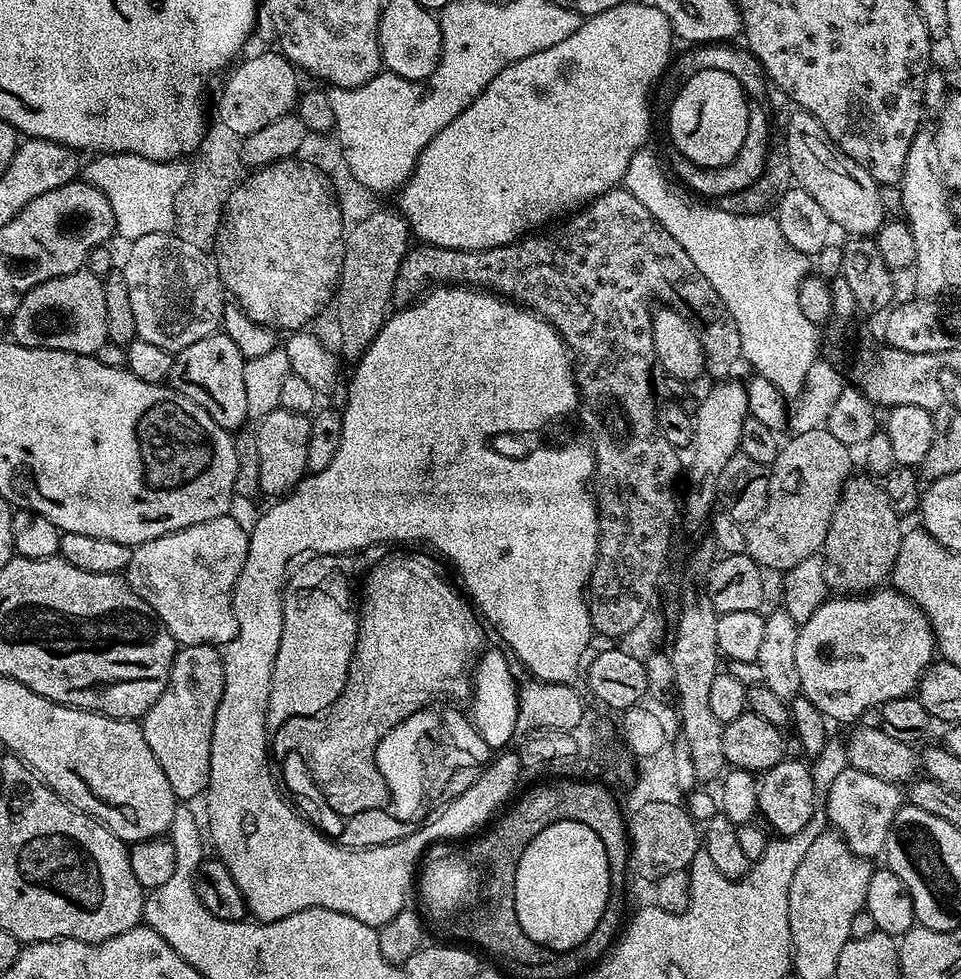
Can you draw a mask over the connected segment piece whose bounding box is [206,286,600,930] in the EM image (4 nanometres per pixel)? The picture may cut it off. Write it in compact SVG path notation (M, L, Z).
M436 286L407 307L401 307L399 310L393 311L385 319L384 325L378 330L374 342L370 342L367 350L360 355L359 360L355 361L353 368L356 369L353 370L352 381L348 384L348 405L342 408L340 417L342 438L338 442L338 454L334 458L334 462L330 462L330 466L326 466L326 470L305 475L304 479L291 492L287 493L283 498L269 503L272 505L257 518L256 525L251 525L248 533L246 566L242 566L242 574L238 574L238 582L234 586L234 594L232 595L232 605L236 615L236 637L227 644L222 652L225 686L222 688L221 701L218 702L217 714L214 716L213 734L210 738L210 776L206 791L206 799L208 798L206 832L210 837L211 847L212 844L216 847L215 855L226 866L226 870L230 870L230 878L234 878L234 882L242 894L245 909L251 915L253 912L257 921L266 924L281 920L290 914L301 912L307 908L325 908L326 910L334 910L338 914L350 914L350 918L358 918L358 922L366 922L366 926L379 930L383 924L390 922L390 918L394 918L394 914L401 912L409 903L408 891L411 888L413 891L414 877L417 875L418 865L421 863L424 853L434 844L456 842L461 838L468 838L479 833L513 799L514 793L517 791L516 783L519 782L520 771L522 771L519 755L515 751L510 752L511 750L508 750L497 755L500 757L497 758L496 756L484 768L486 770L483 769L479 773L477 780L468 790L456 799L449 799L447 801L448 805L436 817L433 815L427 822L421 823L416 832L410 834L409 837L402 838L401 841L390 842L388 845L380 845L377 848L348 849L344 848L340 843L332 840L330 842L326 837L319 836L280 797L281 789L278 787L276 780L275 782L272 781L272 772L268 769L268 760L270 761L268 699L272 689L274 658L278 654L278 642L282 642L284 585L290 572L288 563L295 556L301 555L300 557L303 557L305 554L331 554L333 552L359 552L360 549L371 544L387 545L388 540L425 540L426 543L433 544L441 552L439 555L445 561L448 559L456 567L457 574L464 579L465 589L463 588L463 591L470 597L471 603L478 609L479 615L486 621L487 627L489 629L492 627L504 639L503 647L513 657L516 655L515 659L523 664L529 673L532 672L531 675L535 679L544 680L548 684L566 684L575 681L576 671L579 668L581 671L582 661L585 659L584 651L587 650L588 643L594 639L590 614L588 613L586 589L596 564L598 542L600 541L600 531L598 530L600 519L596 513L594 492L590 487L590 481L596 475L596 458L592 455L591 447L584 443L564 444L561 448L536 448L529 456L524 456L521 460L515 460L512 456L503 456L502 453L495 452L488 445L488 439L491 436L498 435L499 432L532 432L535 428L540 428L543 424L558 419L559 416L568 416L575 410L581 393L578 391L574 375L574 361L569 353L568 345L554 330L554 326L547 324L544 319L537 316L530 309L514 304L511 300L506 300L497 293L471 286Z

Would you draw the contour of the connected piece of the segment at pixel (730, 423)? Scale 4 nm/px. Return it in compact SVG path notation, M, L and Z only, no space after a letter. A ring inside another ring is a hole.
M724 378L716 384L700 400L692 422L692 469L687 469L688 497L683 497L682 512L688 515L690 523L702 523L709 519L710 513L716 504L716 478L720 475L722 466L730 462L740 452L740 439L742 438L742 426L749 419L748 395L741 381Z

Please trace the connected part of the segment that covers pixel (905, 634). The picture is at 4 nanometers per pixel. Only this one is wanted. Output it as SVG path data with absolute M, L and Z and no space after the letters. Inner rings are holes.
M881 586L863 594L840 594L825 600L809 620L799 625L798 642L794 646L794 662L798 662L800 692L829 721L848 724L863 712L879 709L894 698L913 695L922 674L937 655L936 638L926 614L913 600L891 586Z

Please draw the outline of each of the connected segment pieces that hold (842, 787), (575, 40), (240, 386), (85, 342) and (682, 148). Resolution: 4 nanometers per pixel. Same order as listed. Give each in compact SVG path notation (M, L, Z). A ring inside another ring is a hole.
M850 767L834 778L826 801L829 825L844 837L851 852L865 858L879 857L883 853L894 814L898 814L901 806L902 792L897 785Z
M622 2L610 10L587 17L580 28L574 30L570 38L562 38L558 46L550 46L538 54L530 54L530 58L522 58L517 64L506 66L506 70L502 70L502 74L498 74L498 78L494 78L494 82L490 82L490 86L486 86L486 90L482 90L482 94L478 94L478 98L474 98L474 102L470 102L470 106L466 106L466 110L462 110L462 114L458 114L454 122L450 122L450 126L443 128L428 143L414 166L412 176L404 183L404 187L399 189L398 211L407 222L411 235L415 239L417 236L416 240L425 245L455 248L458 251L482 251L503 244L515 244L517 240L583 209L603 192L617 187L624 179L626 166L630 166L630 158L634 158L636 151L649 143L648 95L653 95L658 81L673 59L672 40L674 41L672 24L666 18L666 14L662 14L662 10L656 8L655 3Z
M217 330L212 335L194 342L194 346L186 346L182 351L175 353L172 361L170 386L178 394L190 398L218 426L227 432L235 433L245 427L249 419L246 404L246 389L243 382L244 355L226 338L223 331Z
M81 270L50 278L34 286L11 313L12 336L23 348L49 348L91 356L107 342L104 281L93 272Z
M703 70L685 82L676 96L671 97L668 108L668 136L672 144L681 153L683 159L696 163L698 167L721 168L736 157L742 150L742 142L746 142L746 126L748 125L748 106L750 100L743 86L733 72L726 70Z

